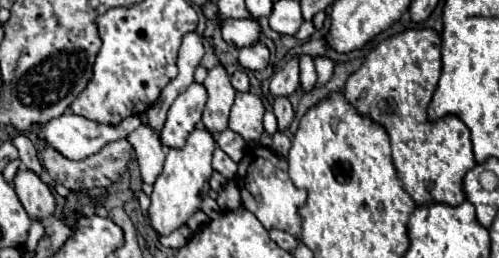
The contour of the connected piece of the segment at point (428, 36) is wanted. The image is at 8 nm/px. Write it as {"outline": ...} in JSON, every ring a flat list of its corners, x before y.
{"outline":[[405,29,401,33,395,33,375,45,375,49,365,57,363,65,349,75,345,83,345,97,349,103,361,113,369,115,373,121,381,123,389,137,391,137,391,149,393,149,393,163,397,169,397,175,403,183,403,189,413,197,415,203,433,203,433,199,443,203,461,203,465,199,463,191,463,177,469,169,475,167,475,157,471,149,471,135,469,127,453,117,441,117,437,121,429,121,427,107,431,103,431,97,437,89,441,75,441,37,433,29]]}

